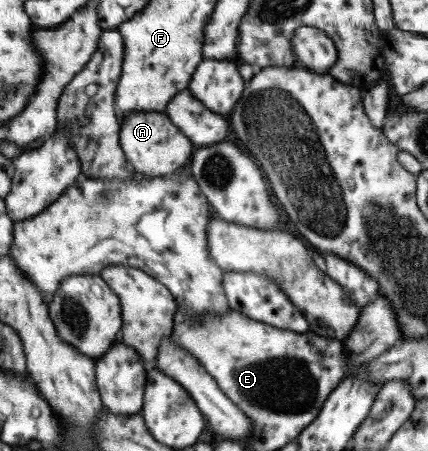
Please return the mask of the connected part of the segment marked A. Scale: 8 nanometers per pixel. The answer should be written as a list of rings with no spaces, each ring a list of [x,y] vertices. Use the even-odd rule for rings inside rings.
[[[131,112],[120,119],[119,145],[131,169],[145,178],[163,178],[189,163],[193,145],[163,112]]]

